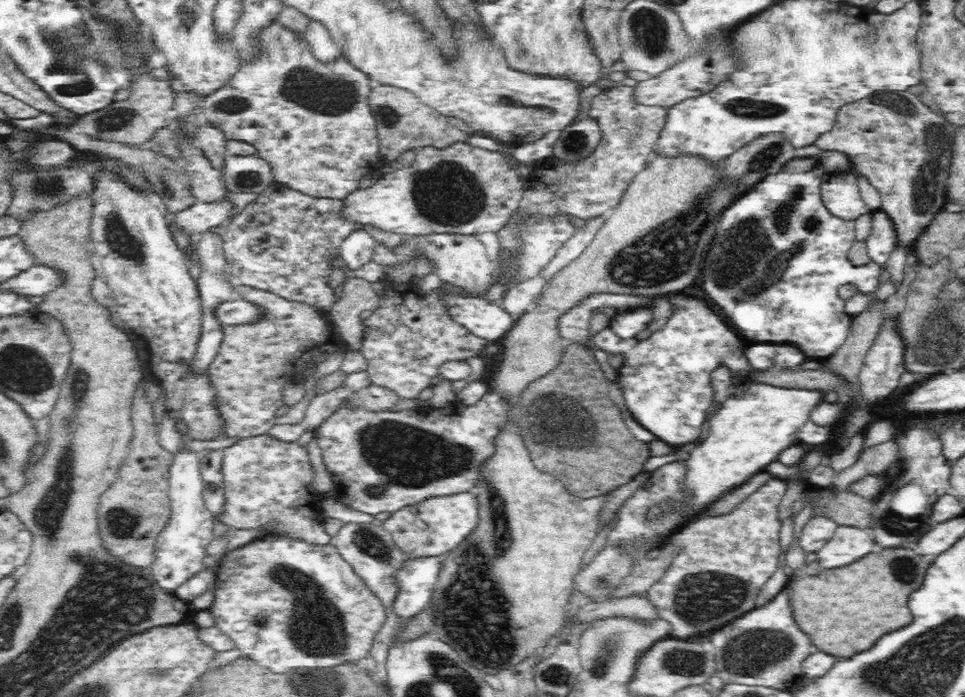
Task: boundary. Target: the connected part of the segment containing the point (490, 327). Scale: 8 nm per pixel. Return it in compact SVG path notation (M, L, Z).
M450 294L448 305L449 313L453 315L455 322L462 323L462 326L465 326L470 333L490 342L500 343L506 334L514 328L518 319L504 311L501 305L484 300L481 297L452 296Z

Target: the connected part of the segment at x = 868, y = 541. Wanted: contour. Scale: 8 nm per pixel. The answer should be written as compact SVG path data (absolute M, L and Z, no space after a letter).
M840 526L832 538L818 551L818 564L824 570L848 566L870 552L880 552L880 546L874 546L873 532L868 528Z

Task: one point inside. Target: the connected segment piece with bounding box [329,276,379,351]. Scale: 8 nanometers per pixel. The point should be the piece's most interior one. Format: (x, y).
(355, 295)

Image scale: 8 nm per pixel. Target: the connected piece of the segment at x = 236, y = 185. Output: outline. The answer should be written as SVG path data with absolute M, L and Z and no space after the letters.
M257 154L248 156L226 155L224 160L224 182L232 193L261 193L274 182L271 166Z

